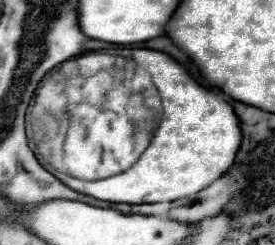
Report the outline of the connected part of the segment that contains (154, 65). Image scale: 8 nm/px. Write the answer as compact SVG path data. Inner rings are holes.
M117 47L113 49L113 53L131 57L139 67L143 67L151 75L161 95L163 119L157 131L153 133L149 147L143 151L137 163L133 163L131 169L101 181L81 181L55 171L43 159L39 159L39 163L57 179L61 179L67 187L109 203L137 205L137 203L175 201L197 195L201 189L217 181L235 161L235 153L241 145L241 129L233 107L221 97L207 91L205 87L197 85L191 79L191 75L167 53L153 49L129 49L129 47Z

